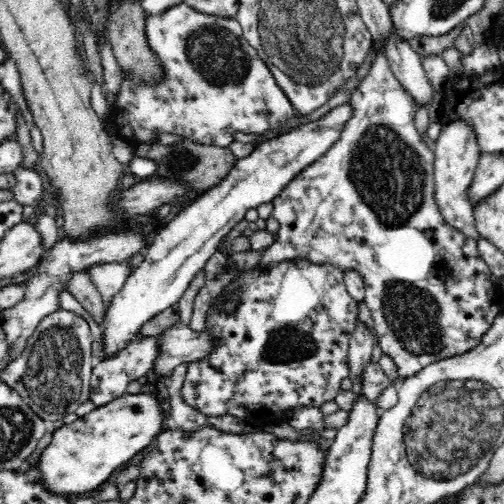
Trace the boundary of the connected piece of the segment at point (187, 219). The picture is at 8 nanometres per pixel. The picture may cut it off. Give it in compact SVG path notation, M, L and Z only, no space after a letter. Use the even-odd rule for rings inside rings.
M349 102L321 119L254 146L249 155L237 159L220 184L192 199L159 230L146 249L144 260L131 271L122 290L105 305L101 326L101 360L114 357L135 340L143 324L178 303L197 272L217 251L220 241L244 219L250 208L271 202L292 177L316 160L339 137L343 122L351 115Z

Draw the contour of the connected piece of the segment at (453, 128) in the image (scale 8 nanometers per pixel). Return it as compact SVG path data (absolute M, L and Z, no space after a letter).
M458 120L452 124L444 124L436 144L433 146L435 161L433 164L434 200L440 216L446 225L467 236L468 239L477 239L478 233L475 216L475 204L470 199L470 186L474 180L480 151L477 149L476 135L467 124Z

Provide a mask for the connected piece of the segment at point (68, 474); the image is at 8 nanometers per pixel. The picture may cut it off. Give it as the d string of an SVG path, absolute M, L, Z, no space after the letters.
M141 390L136 394L124 393L120 398L78 417L73 424L63 425L54 431L52 441L41 453L39 468L44 477L44 483L51 488L51 492L65 494L71 499L93 494L107 483L106 479L112 472L116 472L120 465L140 454L158 434L162 433L165 426L164 418L166 414L160 405L160 400L153 393Z

